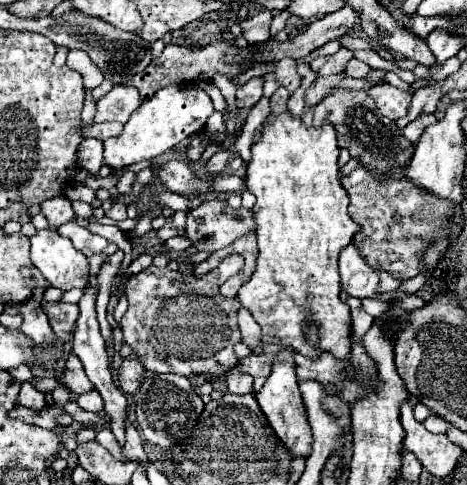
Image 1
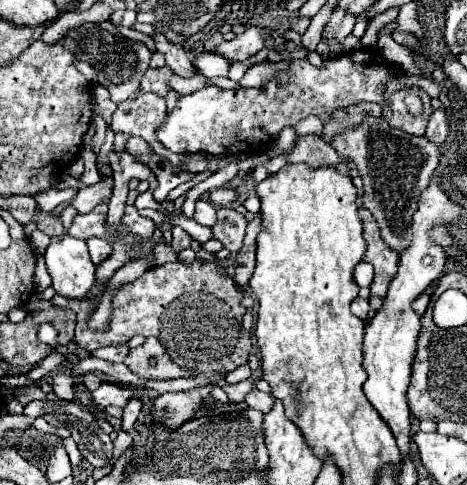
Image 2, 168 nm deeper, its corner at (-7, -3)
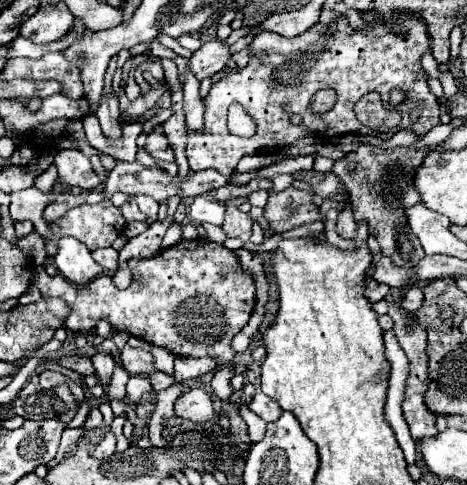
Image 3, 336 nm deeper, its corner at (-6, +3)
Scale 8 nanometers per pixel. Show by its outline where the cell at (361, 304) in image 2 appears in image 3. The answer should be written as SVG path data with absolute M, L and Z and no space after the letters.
M367 280L365 288L363 288L363 294L369 302L377 302L377 300L383 300L389 294L389 286L377 284L375 280Z

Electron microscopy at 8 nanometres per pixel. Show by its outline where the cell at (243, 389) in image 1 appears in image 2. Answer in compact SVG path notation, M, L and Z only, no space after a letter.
M252 390L252 392L248 392L246 394L246 398L244 398L244 402L250 406L250 408L256 408L256 410L260 410L260 412L270 412L270 408L272 408L272 404L274 404L274 398L272 398L272 394L266 394L266 392L260 392L260 390Z

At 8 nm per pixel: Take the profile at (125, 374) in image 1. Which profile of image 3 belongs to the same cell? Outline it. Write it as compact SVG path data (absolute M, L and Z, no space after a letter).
M107 434L107 436L103 438L103 442L95 446L95 450L93 450L91 456L101 460L101 458L109 458L113 452L115 452L115 436L113 436L113 434Z

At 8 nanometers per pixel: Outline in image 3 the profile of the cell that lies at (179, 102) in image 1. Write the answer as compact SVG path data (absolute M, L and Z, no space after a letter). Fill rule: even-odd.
M361 12L361 18L365 22L365 28L353 28L347 16L339 16L327 24L317 22L307 32L303 32L303 36L295 36L295 38L283 38L271 32L261 32L259 36L255 36L253 42L247 46L251 54L249 64L241 68L241 72L233 72L225 76L219 84L211 86L209 96L205 98L205 128L207 130L203 134L187 132L187 158L189 158L191 170L197 172L197 170L215 168L223 176L231 176L243 154L281 150L305 138L307 134L333 138L333 136L355 132L355 134L369 136L369 128L365 128L353 112L355 102L361 98L359 92L371 92L371 90L379 92L385 108L391 108L389 92L393 88L403 88L411 96L417 96L421 100L419 102L421 116L417 122L409 118L411 106L403 104L401 108L397 108L403 114L401 124L387 134L375 132L375 138L387 140L399 130L409 130L417 136L423 136L433 126L437 126L441 122L441 110L439 110L441 106L437 98L429 92L427 74L421 66L421 56L431 46L423 18L415 12L405 12L405 14L393 12L391 16ZM383 20L389 20L397 24L399 28L391 28L383 24ZM321 88L333 88L339 94L339 98L333 112L325 114L323 118L317 118L309 112L309 102L313 94ZM233 102L243 104L245 112L255 118L257 122L255 136L239 138L239 136L229 134L227 110ZM291 114L301 116L299 126L293 126L289 122Z

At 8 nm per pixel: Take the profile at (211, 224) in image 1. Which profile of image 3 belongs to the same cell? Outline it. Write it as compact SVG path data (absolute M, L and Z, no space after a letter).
M233 204L227 206L227 212L225 212L225 224L223 224L223 230L229 238L245 238L249 240L251 236L251 218L249 214L243 214L239 208L235 208Z

